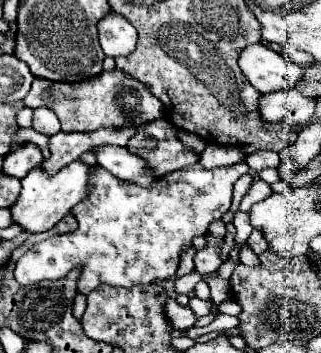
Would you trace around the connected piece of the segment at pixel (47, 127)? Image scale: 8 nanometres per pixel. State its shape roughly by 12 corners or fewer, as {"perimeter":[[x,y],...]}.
{"perimeter":[[34,109],[32,129],[56,135],[60,121],[50,109]]}

